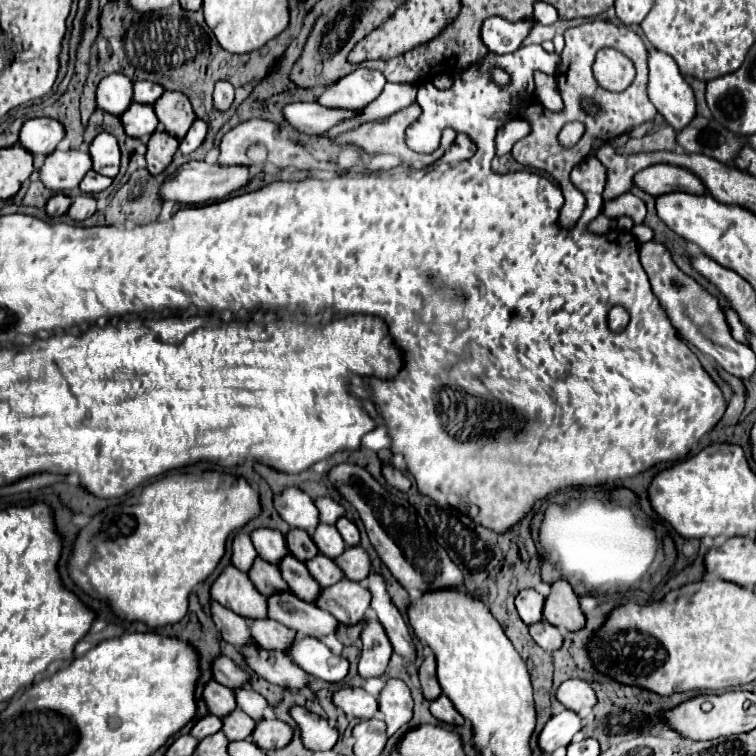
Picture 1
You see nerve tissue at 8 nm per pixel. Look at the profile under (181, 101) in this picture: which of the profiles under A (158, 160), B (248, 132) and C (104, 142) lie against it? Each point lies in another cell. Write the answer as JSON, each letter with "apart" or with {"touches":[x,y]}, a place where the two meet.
{"A":{"touches":[169,132]},"B":"apart","C":"apart"}

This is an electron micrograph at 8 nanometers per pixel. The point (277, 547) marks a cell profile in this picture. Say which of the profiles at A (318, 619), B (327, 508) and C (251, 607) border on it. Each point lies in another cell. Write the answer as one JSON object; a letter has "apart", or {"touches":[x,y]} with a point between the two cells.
{"A":"apart","B":"apart","C":"apart"}

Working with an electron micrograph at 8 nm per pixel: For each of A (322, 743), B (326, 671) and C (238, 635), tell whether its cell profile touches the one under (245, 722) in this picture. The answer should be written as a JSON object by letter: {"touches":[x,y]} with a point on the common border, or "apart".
{"A":"apart","B":"apart","C":"apart"}

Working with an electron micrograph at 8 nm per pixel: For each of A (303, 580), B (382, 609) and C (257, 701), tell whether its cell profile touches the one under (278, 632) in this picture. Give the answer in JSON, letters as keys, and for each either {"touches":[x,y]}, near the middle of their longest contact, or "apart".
{"A":"apart","B":"apart","C":"apart"}

